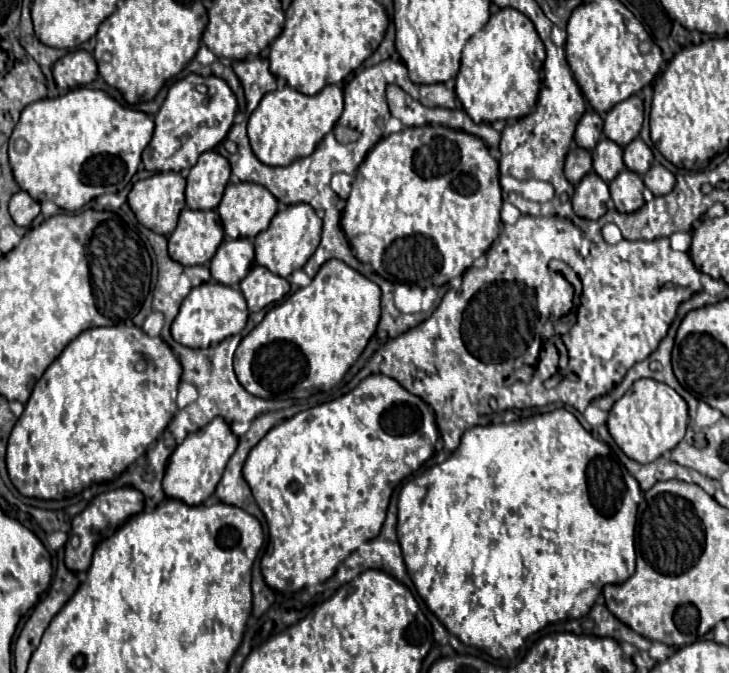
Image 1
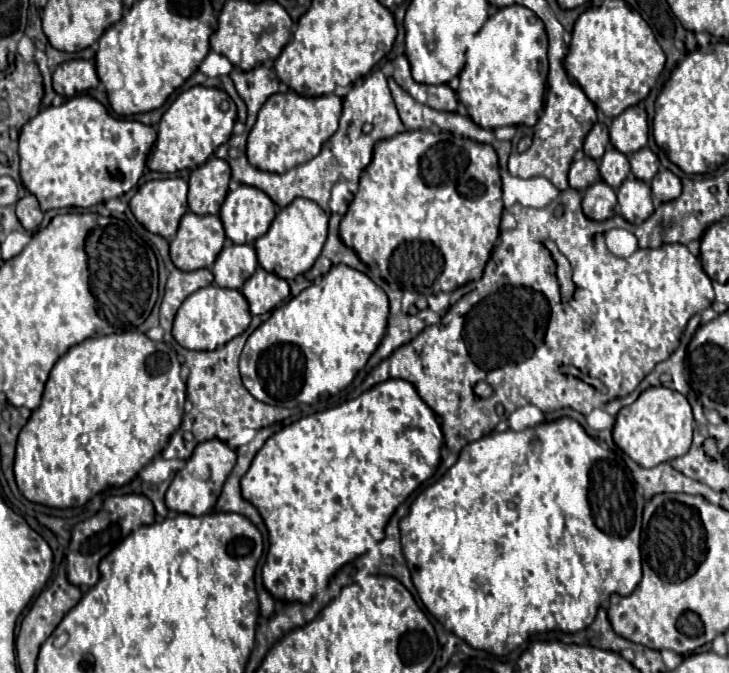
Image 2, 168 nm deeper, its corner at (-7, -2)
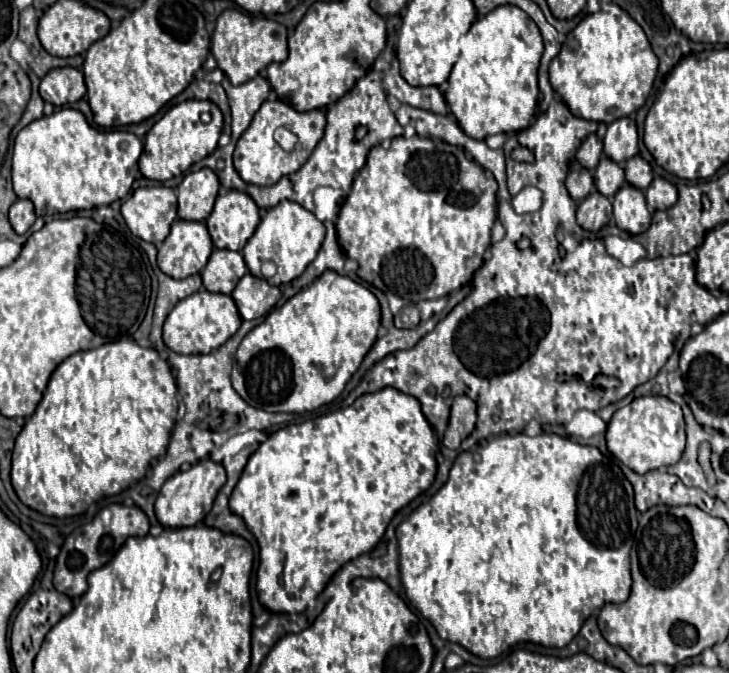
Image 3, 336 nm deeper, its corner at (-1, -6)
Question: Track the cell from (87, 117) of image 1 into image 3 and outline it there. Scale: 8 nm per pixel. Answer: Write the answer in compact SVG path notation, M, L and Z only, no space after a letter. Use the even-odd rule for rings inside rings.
M60 108L56 110L52 116L44 116L44 118L38 118L34 122L30 122L26 128L22 128L14 140L12 154L12 186L16 196L18 198L28 198L34 202L34 210L38 216L50 212L50 214L64 214L64 212L70 212L70 210L86 210L86 208L96 208L96 206L104 206L104 204L112 204L114 200L122 200L126 198L131 192L132 182L136 180L138 176L138 156L142 154L144 150L144 142L136 136L136 134L128 134L128 132L122 132L122 130L98 130L94 126L90 126L84 118L84 114L80 110L74 110L74 108Z

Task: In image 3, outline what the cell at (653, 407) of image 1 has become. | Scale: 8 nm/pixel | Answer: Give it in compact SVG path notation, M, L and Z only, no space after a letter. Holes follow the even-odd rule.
M640 396L634 398L628 406L614 412L606 430L608 450L628 468L638 474L656 470L660 466L676 464L684 452L686 432L684 416L680 404L672 402L666 396Z

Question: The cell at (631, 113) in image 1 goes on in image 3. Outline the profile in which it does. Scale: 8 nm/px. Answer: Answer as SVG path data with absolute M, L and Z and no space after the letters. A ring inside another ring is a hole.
M618 118L608 124L608 132L604 136L604 154L618 164L638 154L638 132L632 118Z

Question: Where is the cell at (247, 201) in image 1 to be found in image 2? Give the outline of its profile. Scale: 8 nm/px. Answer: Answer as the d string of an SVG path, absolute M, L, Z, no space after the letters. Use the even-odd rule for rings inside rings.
M244 184L228 192L220 208L224 232L234 244L252 244L266 234L274 216L274 202L262 190Z

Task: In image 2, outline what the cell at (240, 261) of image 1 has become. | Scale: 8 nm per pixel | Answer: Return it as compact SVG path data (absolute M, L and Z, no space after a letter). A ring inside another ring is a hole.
M226 244L212 268L214 284L222 288L240 290L240 286L254 274L256 268L258 268L258 258L252 246Z

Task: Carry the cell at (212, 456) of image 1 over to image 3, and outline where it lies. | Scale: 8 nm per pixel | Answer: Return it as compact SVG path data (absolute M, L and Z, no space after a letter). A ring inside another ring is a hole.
M204 458L204 460L196 462L186 472L176 472L174 476L170 476L164 482L164 486L162 486L162 490L156 498L156 518L166 528L194 526L194 524L202 522L204 516L210 512L212 502L214 502L218 490L224 486L224 482L226 482L224 466L210 460L210 458Z

